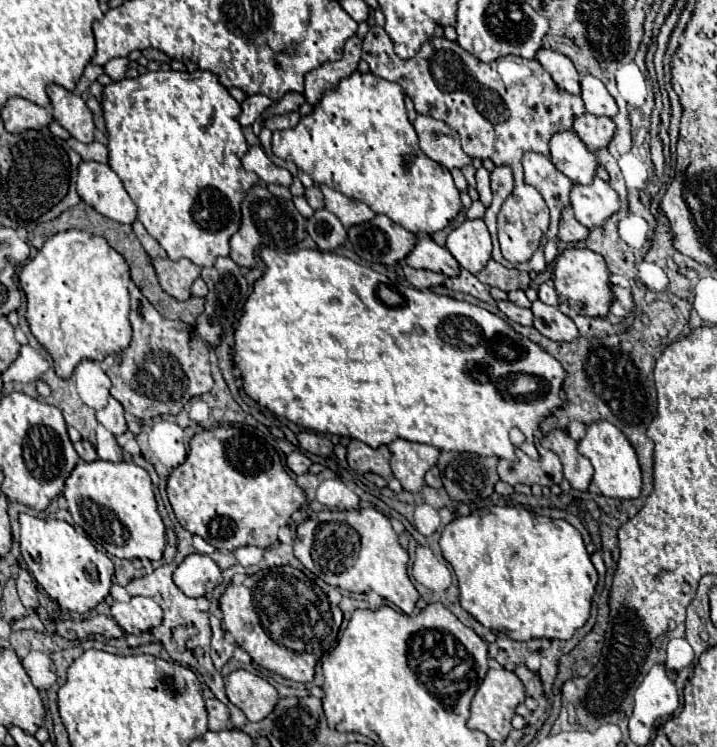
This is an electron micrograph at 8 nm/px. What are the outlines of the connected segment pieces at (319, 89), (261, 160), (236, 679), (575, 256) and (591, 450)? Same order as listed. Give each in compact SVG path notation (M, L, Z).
M351 36L345 42L345 50L343 50L343 58L335 60L335 62L325 62L321 64L321 68L315 68L313 72L305 74L305 90L303 96L305 100L313 106L317 104L317 100L321 98L323 90L337 86L337 82L345 76L349 76L359 60L361 60L361 38L359 36Z
M257 144L257 146L251 146L251 148L245 152L245 156L241 158L241 162L243 162L243 168L245 168L245 170L255 172L265 184L291 186L291 182L293 182L291 172L285 170L285 168L275 166L275 164L267 158L267 154L263 152L263 148L261 148L259 144Z
M247 670L231 672L225 692L227 698L237 708L241 708L251 722L263 720L277 704L277 690L269 682Z
M565 248L555 260L553 284L561 302L565 302L573 312L585 316L607 316L613 292L609 282L609 270L605 266L603 256L587 250L587 248Z
M597 420L587 426L585 436L579 440L579 452L587 456L595 468L593 482L601 490L603 496L609 498L637 498L641 492L641 466L637 460L637 452L629 438L607 420Z

